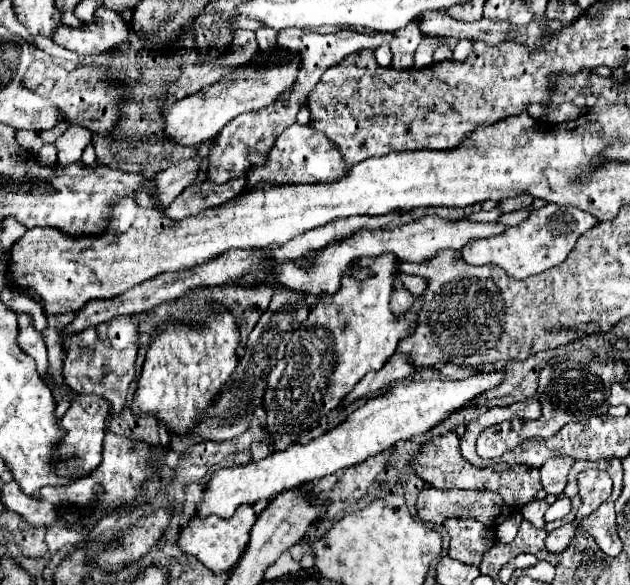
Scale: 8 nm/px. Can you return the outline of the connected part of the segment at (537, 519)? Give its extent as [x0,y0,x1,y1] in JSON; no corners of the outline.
[522,496,554,528]

